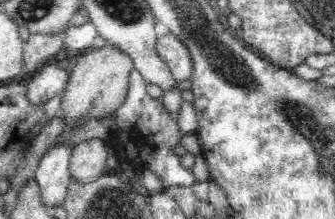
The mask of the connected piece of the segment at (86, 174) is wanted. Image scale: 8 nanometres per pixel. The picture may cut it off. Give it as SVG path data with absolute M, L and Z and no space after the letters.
M92 138L73 147L69 168L72 179L88 183L106 173L108 152L106 140Z

